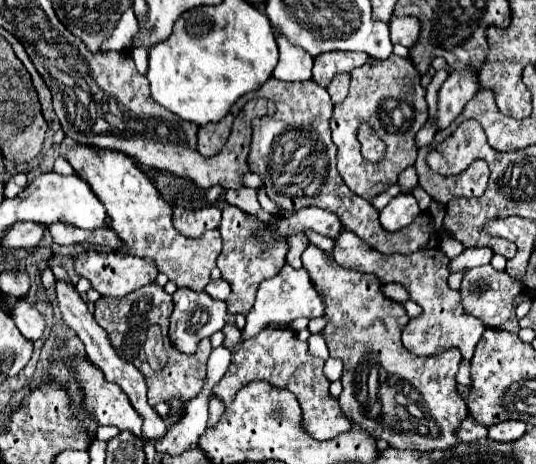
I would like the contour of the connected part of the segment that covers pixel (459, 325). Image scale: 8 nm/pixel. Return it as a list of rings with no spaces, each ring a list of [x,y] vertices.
[[[343,230],[335,238],[331,256],[343,268],[351,268],[351,270],[359,270],[359,272],[373,272],[383,282],[397,282],[407,288],[409,298],[423,308],[423,314],[419,318],[409,320],[407,334],[403,334],[403,346],[407,350],[411,350],[417,356],[431,356],[431,354],[439,354],[445,348],[457,346],[465,360],[473,358],[475,346],[485,330],[485,324],[477,318],[475,318],[475,322],[465,322],[467,316],[465,316],[465,310],[461,308],[461,294],[453,292],[447,286],[449,258],[441,250],[427,248],[427,250],[419,250],[419,252],[407,254],[407,256],[405,254],[387,256],[387,254],[377,252],[369,244],[365,244],[357,234]]]

